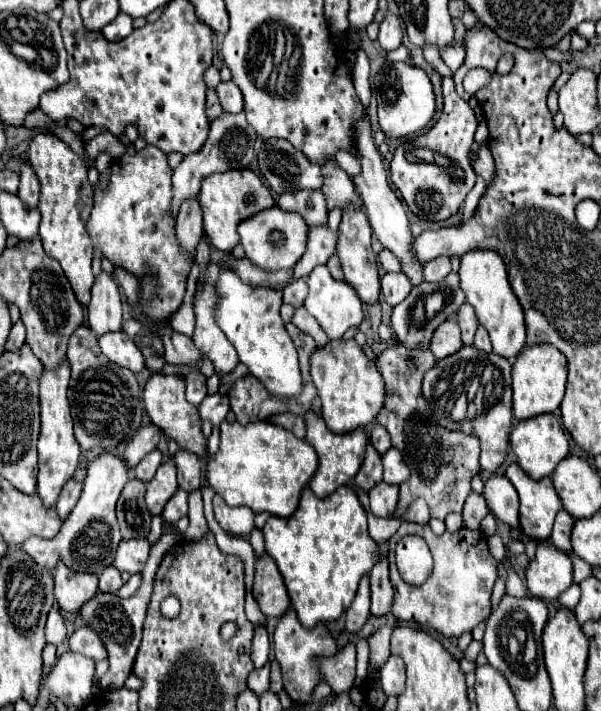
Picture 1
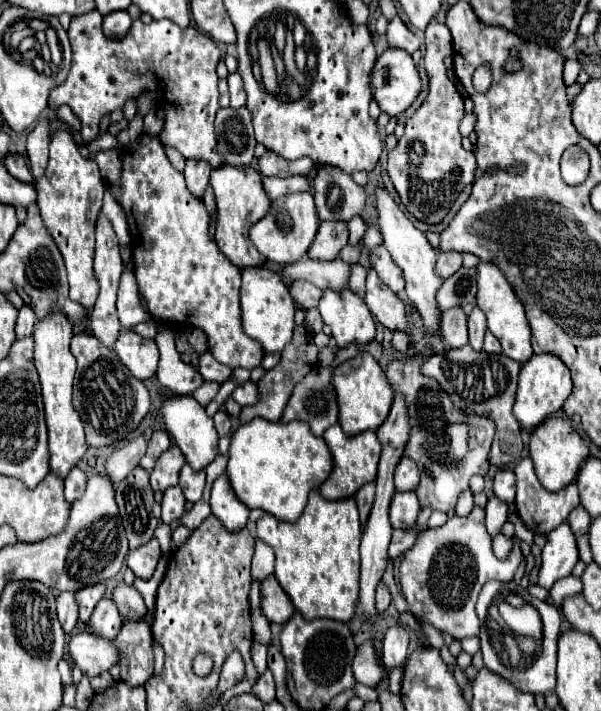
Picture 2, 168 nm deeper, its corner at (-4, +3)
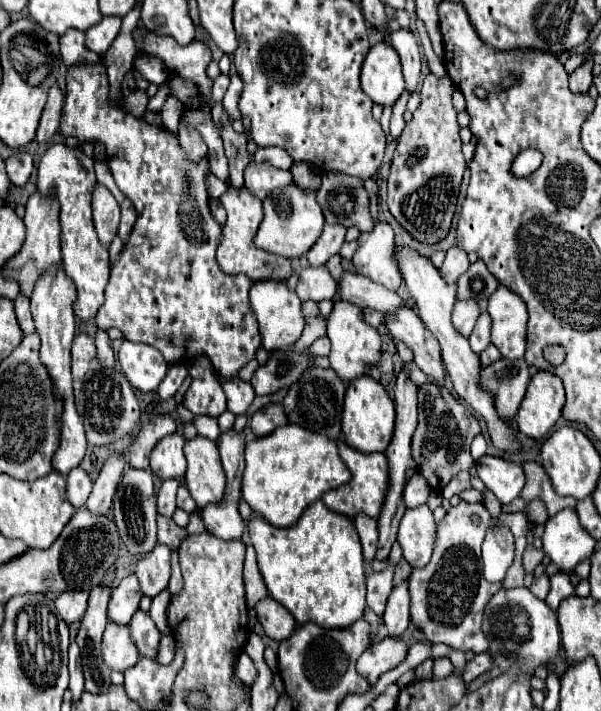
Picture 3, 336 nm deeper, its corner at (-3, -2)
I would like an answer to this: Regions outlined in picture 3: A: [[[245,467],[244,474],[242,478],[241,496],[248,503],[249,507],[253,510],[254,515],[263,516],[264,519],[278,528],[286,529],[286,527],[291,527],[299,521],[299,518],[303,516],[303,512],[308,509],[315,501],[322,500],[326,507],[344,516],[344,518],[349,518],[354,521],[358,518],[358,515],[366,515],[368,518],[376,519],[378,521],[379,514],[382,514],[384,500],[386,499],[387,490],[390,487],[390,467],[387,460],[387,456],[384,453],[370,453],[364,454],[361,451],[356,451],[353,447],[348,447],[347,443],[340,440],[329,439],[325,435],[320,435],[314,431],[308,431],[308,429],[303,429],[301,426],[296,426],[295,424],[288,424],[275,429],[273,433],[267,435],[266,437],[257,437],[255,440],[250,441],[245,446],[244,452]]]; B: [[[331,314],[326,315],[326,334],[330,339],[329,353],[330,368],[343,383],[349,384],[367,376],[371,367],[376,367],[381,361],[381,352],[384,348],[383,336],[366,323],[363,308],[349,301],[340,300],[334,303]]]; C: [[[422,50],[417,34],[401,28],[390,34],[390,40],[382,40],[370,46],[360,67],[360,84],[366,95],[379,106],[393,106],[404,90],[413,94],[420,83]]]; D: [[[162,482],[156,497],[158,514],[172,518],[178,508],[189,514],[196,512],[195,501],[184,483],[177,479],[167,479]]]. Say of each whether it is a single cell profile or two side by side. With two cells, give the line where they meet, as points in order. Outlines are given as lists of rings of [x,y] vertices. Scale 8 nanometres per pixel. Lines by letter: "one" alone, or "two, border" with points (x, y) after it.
A: two, border (338, 440), (339, 456), (351, 475), (343, 485), (327, 490), (321, 499)
B: one
C: two, border (388, 40), (388, 43), (398, 54), (405, 89)
D: two, border (180, 481), (175, 493), (177, 508)

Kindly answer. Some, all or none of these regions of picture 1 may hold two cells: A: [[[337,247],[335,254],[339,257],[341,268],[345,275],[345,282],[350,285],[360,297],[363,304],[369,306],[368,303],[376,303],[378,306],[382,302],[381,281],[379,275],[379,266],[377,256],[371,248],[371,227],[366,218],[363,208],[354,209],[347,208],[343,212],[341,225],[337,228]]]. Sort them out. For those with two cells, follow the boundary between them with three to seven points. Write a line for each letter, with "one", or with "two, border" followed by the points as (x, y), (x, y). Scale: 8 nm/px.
A: one

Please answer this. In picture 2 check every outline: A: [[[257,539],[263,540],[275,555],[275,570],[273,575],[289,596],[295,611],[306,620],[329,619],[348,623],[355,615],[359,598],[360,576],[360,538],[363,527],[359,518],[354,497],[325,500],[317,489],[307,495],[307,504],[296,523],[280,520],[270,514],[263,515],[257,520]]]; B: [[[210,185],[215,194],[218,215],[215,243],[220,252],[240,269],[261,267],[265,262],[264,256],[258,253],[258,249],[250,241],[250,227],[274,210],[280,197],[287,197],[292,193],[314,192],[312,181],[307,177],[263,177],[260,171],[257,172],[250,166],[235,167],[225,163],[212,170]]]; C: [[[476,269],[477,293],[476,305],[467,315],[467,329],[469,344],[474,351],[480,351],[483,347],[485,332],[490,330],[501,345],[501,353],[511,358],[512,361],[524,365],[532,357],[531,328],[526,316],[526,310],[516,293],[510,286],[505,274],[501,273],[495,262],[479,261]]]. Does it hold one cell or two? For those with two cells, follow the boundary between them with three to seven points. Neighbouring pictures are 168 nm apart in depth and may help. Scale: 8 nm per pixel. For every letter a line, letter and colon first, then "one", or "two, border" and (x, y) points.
A: one
B: two, border (263, 177), (261, 182), (264, 192), (275, 202)
C: two, border (477, 305), (485, 316), (487, 329)

